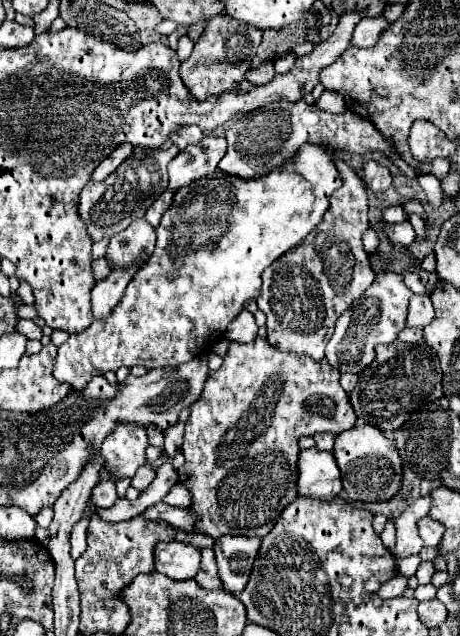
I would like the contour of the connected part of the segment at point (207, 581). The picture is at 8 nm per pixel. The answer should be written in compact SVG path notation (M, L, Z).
M203 547L201 553L203 553L203 565L199 565L199 573L195 575L195 581L205 589L221 589L221 581L219 581L219 575L217 575L213 549Z

